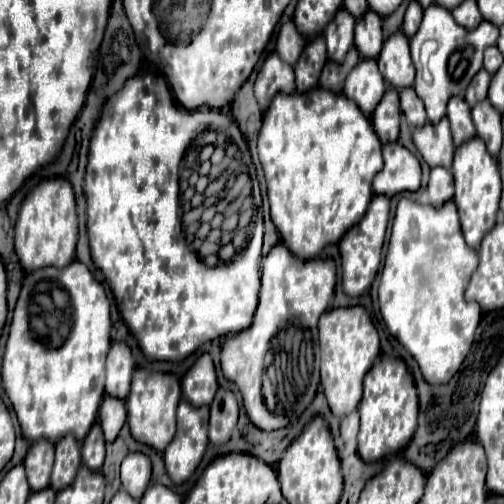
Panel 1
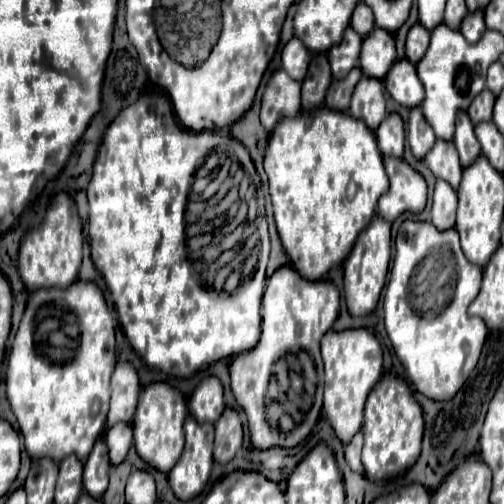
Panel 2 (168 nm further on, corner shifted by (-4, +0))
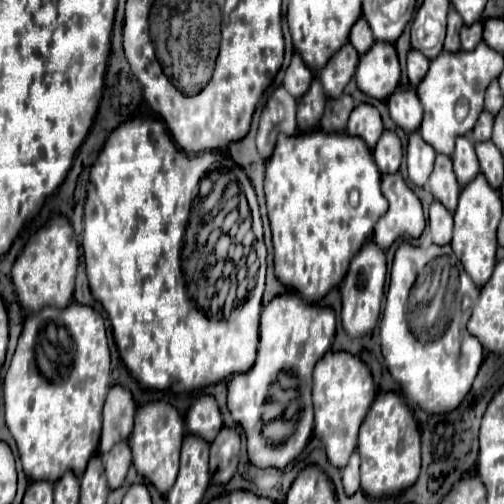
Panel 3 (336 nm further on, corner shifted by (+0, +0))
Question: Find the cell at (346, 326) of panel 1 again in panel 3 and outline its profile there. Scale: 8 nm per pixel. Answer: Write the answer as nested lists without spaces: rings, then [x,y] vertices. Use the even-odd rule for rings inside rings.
[[[325,352],[313,372],[313,406],[315,406],[315,432],[321,436],[329,462],[343,468],[357,446],[357,432],[375,398],[375,384],[369,366],[349,352]]]

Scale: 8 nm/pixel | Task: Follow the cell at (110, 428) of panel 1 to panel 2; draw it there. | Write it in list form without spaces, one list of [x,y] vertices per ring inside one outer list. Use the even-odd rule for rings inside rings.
[[[115,424],[113,428],[107,430],[105,442],[109,446],[109,458],[111,464],[117,466],[125,460],[131,444],[133,444],[133,430],[129,424]]]

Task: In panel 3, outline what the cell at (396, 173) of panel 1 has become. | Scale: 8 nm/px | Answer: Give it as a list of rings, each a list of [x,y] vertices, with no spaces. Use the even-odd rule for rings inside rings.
[[[385,174],[381,190],[389,200],[389,210],[375,224],[375,242],[385,250],[397,238],[419,238],[425,228],[421,200],[403,182],[401,174]]]

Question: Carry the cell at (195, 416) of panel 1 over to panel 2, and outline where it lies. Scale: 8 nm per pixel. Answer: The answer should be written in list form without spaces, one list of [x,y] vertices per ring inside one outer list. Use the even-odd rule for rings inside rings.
[[[193,416],[185,420],[185,450],[169,472],[169,486],[179,500],[199,496],[213,466],[213,426],[199,424]]]

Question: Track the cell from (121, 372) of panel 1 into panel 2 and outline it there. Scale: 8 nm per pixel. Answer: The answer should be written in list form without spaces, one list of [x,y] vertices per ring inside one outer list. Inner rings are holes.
[[[119,362],[111,378],[111,406],[107,416],[107,428],[119,422],[131,424],[137,408],[139,390],[141,386],[135,368],[129,362]]]

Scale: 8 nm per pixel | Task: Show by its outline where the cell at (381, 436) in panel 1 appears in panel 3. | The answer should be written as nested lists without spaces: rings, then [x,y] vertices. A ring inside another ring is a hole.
[[[397,392],[377,394],[361,424],[357,450],[361,454],[361,490],[367,496],[373,498],[393,496],[415,484],[421,468],[419,424],[401,394]]]

